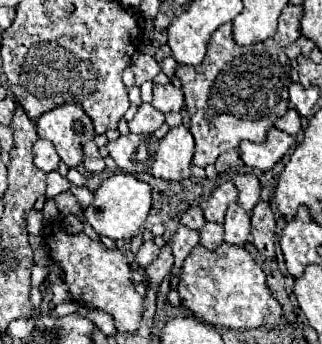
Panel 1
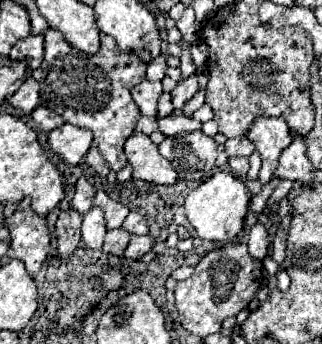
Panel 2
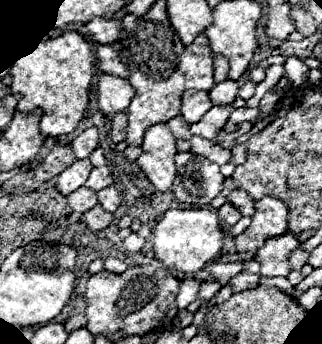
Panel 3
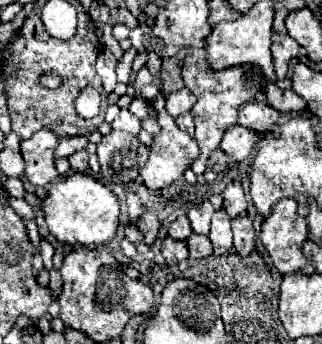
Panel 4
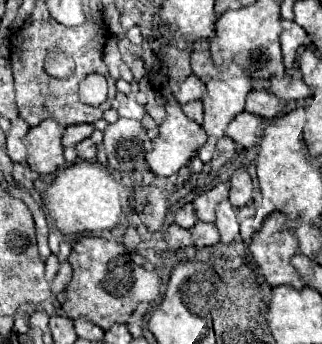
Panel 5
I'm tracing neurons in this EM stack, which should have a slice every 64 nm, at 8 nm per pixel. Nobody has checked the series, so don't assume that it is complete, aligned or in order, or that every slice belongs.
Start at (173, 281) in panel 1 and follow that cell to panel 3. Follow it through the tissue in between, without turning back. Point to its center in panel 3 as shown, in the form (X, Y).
(97, 219)

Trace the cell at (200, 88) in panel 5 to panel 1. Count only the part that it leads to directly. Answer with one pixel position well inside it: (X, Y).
(165, 98)

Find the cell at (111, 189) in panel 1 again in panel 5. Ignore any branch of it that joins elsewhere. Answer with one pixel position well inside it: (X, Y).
(80, 199)

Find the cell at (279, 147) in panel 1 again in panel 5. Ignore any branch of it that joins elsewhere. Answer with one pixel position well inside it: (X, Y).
(241, 129)

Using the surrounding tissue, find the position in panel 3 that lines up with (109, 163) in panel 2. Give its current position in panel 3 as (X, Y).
(126, 132)

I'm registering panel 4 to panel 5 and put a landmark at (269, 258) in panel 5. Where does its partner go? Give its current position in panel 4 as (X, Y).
(277, 245)

